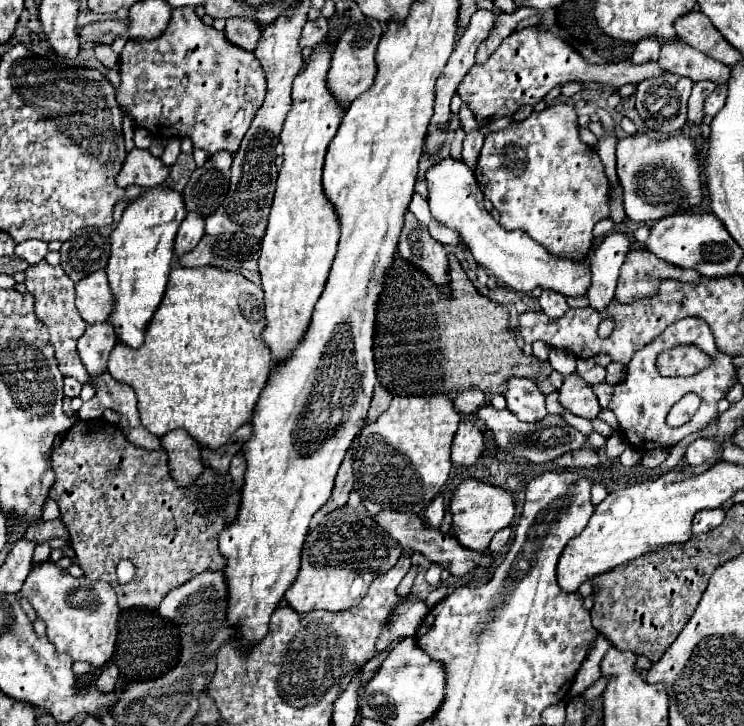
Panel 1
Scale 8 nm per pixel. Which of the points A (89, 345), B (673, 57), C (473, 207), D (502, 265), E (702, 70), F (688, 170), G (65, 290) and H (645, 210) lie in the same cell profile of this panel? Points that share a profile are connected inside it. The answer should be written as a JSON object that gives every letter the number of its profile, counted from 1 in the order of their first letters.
{"A":1,"B":2,"C":3,"D":3,"E":2,"F":4,"G":5,"H":4}

